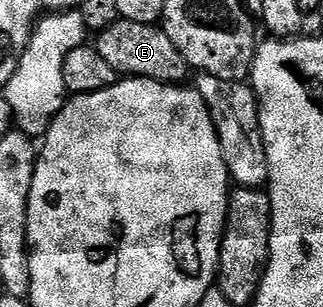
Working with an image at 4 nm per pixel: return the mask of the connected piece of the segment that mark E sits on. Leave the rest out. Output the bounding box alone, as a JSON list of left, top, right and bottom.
[94,21,190,84]

